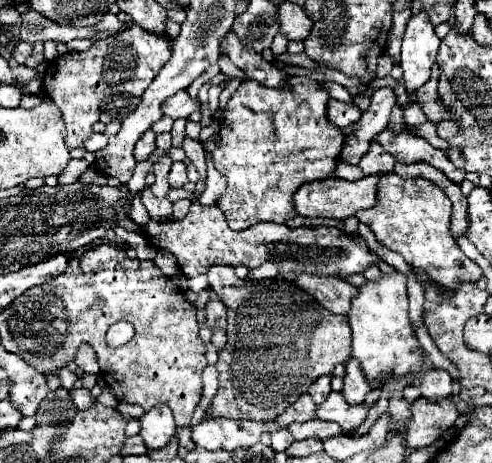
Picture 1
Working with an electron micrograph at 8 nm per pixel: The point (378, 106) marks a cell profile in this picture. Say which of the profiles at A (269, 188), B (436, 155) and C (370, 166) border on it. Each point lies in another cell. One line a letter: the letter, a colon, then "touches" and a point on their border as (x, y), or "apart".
A: touches (342, 147)
B: touches (379, 132)
C: touches (366, 153)

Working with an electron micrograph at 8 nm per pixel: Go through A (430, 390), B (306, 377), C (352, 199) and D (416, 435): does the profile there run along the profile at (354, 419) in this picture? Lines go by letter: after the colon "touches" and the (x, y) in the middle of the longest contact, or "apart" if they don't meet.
A: apart
B: apart
C: apart
D: apart

